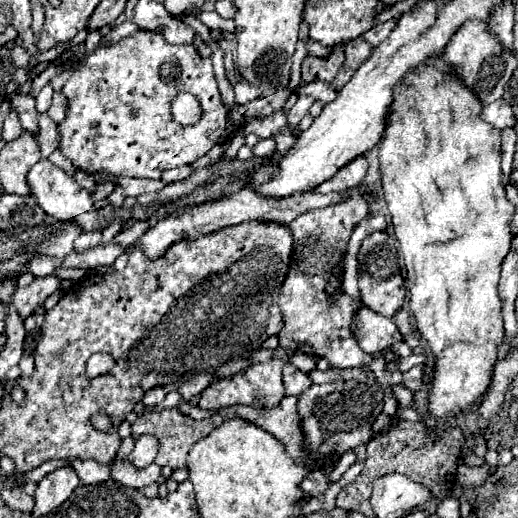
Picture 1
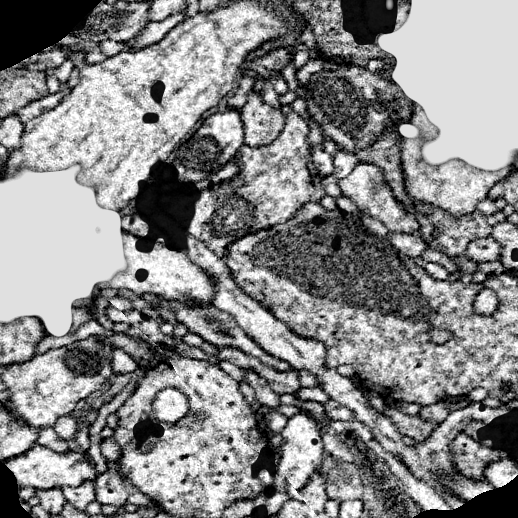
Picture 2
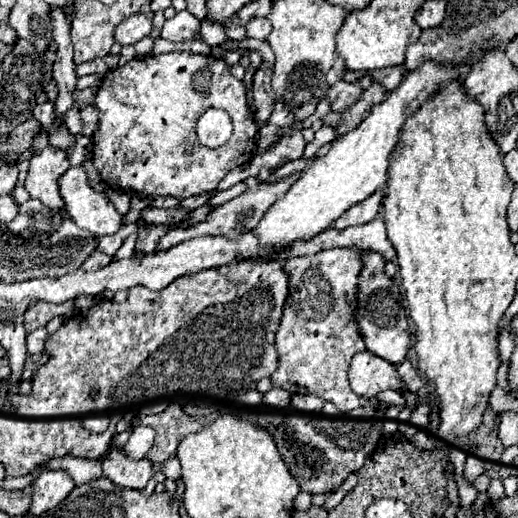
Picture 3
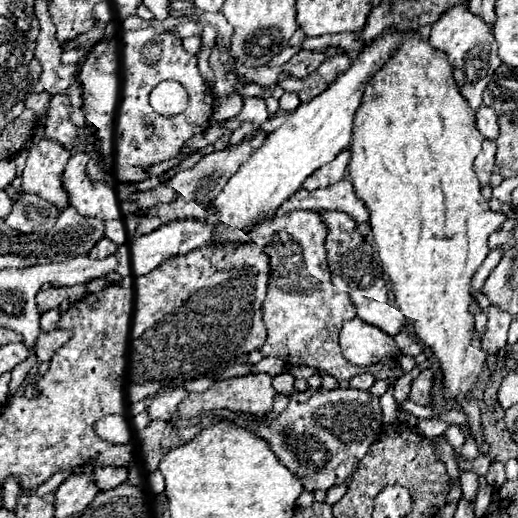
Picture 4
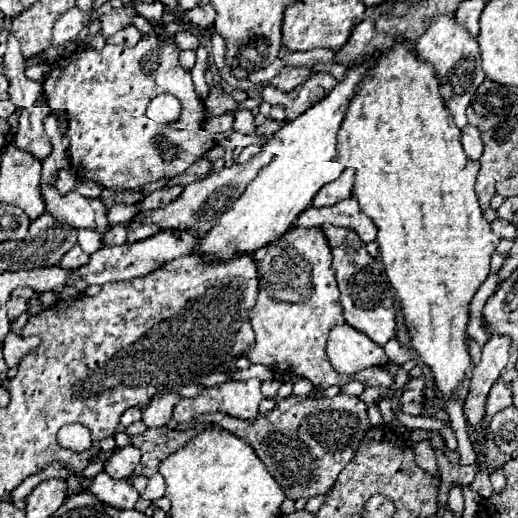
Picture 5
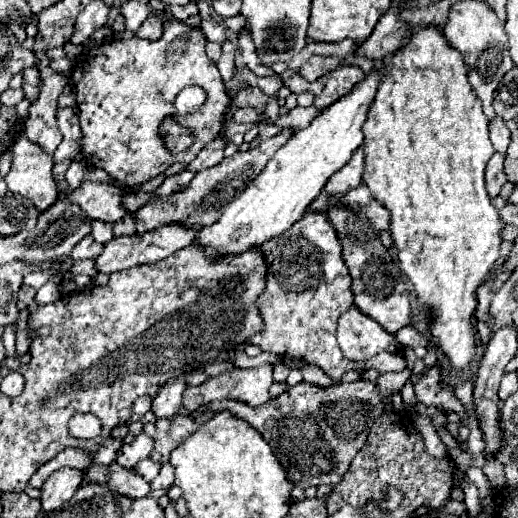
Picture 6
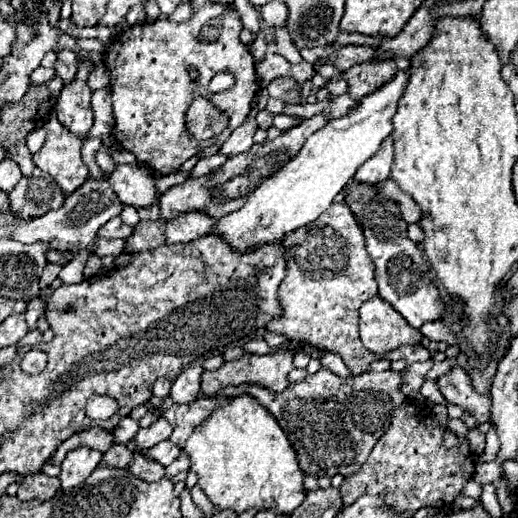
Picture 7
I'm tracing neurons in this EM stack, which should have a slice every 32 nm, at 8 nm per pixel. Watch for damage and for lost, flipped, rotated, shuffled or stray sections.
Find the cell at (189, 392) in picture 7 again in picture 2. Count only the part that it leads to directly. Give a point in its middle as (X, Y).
(411, 244)

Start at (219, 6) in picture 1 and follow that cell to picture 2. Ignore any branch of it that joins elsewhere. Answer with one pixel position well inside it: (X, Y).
(66, 425)

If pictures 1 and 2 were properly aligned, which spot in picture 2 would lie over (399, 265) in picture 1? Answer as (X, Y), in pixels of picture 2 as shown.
(191, 137)

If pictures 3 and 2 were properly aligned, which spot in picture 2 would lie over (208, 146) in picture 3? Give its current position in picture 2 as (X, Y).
(187, 401)

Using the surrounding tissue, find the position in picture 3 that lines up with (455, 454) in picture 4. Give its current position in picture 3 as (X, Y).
(455, 469)

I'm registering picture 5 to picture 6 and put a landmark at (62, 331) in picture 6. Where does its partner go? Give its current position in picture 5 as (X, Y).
(51, 342)

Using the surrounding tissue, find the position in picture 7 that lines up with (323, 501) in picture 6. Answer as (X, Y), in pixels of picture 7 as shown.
(339, 491)

